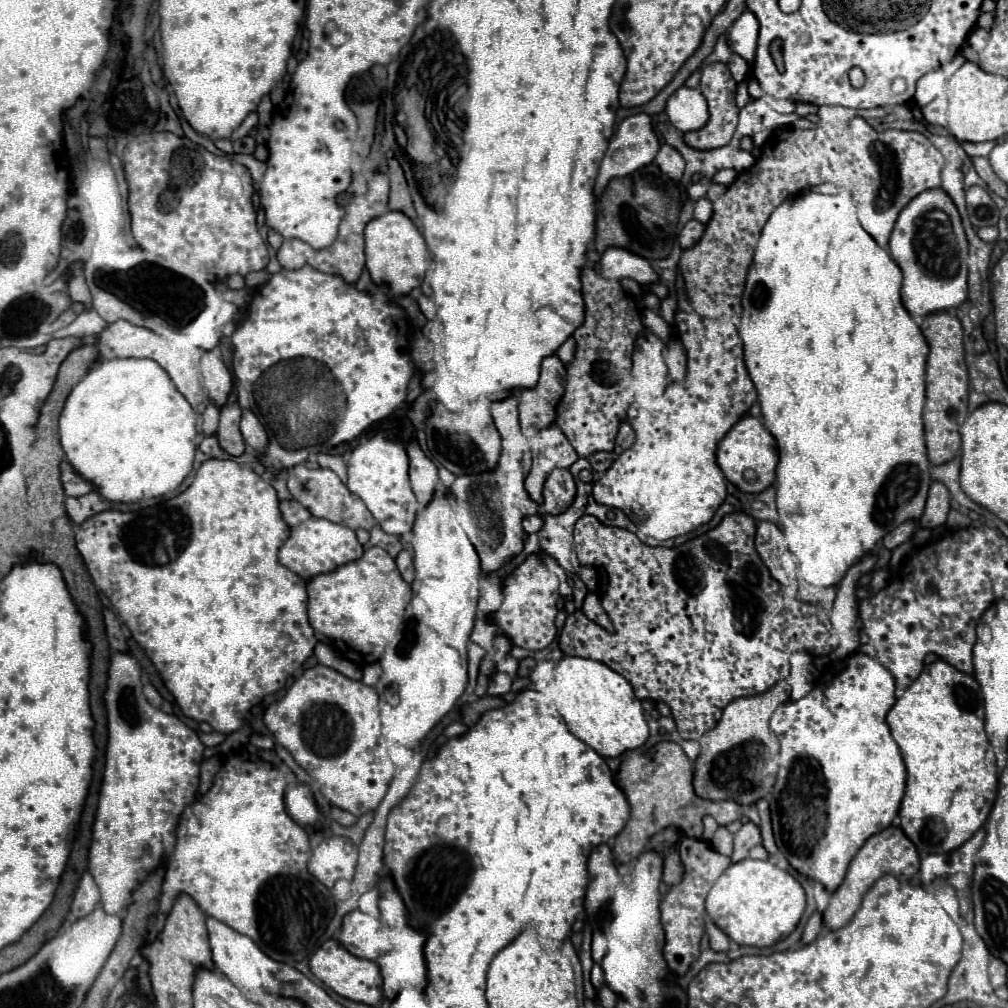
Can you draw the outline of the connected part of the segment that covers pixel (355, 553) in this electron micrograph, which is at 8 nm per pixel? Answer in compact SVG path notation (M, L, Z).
M294 499L282 501L280 509L282 509L284 521L290 525L290 537L282 545L282 549L278 553L278 559L280 559L280 563L284 567L294 571L296 575L300 575L304 579L310 579L314 575L334 571L336 567L340 567L340 565L344 565L344 563L348 563L352 559L362 557L364 547L358 543L352 529L348 529L344 525L338 525L338 523L330 523L328 519L316 519L314 515L310 515Z

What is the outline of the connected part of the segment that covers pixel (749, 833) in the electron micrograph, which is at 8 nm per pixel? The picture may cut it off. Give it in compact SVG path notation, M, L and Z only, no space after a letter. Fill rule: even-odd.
M752 821L744 823L742 829L734 835L734 853L732 853L732 861L742 861L748 857L750 847L754 845L762 845L762 835L760 835L760 827Z

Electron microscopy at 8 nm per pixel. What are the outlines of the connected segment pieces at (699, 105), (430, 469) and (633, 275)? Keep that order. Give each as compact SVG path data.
M680 87L676 93L670 95L666 113L670 117L670 123L682 133L702 129L710 117L704 95L698 89L688 87Z
M416 441L408 443L408 455L410 455L410 483L412 491L422 507L426 507L436 489L438 489L438 469L436 465L422 453Z
M610 247L602 255L602 275L608 279L634 279L642 285L652 285L658 283L660 277L656 271L650 267L650 263L638 255L632 255L626 249L620 247Z

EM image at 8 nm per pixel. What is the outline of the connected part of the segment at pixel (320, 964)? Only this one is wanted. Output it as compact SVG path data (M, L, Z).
M328 939L316 953L310 958L310 969L312 973L332 991L336 991L338 995L358 1001L358 1003L366 1003L366 1005L380 1005L382 1001L382 975L378 971L378 965L374 961L366 961L366 959L358 959L354 955L350 955L344 947L340 947L340 943L336 939Z

